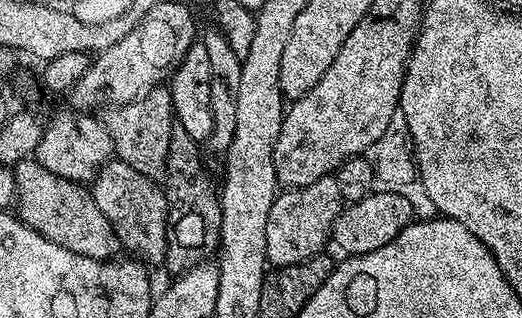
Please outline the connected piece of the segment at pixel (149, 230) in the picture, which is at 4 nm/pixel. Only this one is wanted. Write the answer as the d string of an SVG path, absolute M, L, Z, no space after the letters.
M114 157L102 164L89 192L127 252L135 251L130 253L147 264L161 264L165 260L168 242L166 193L155 180L144 177L144 173L136 173L132 165Z

